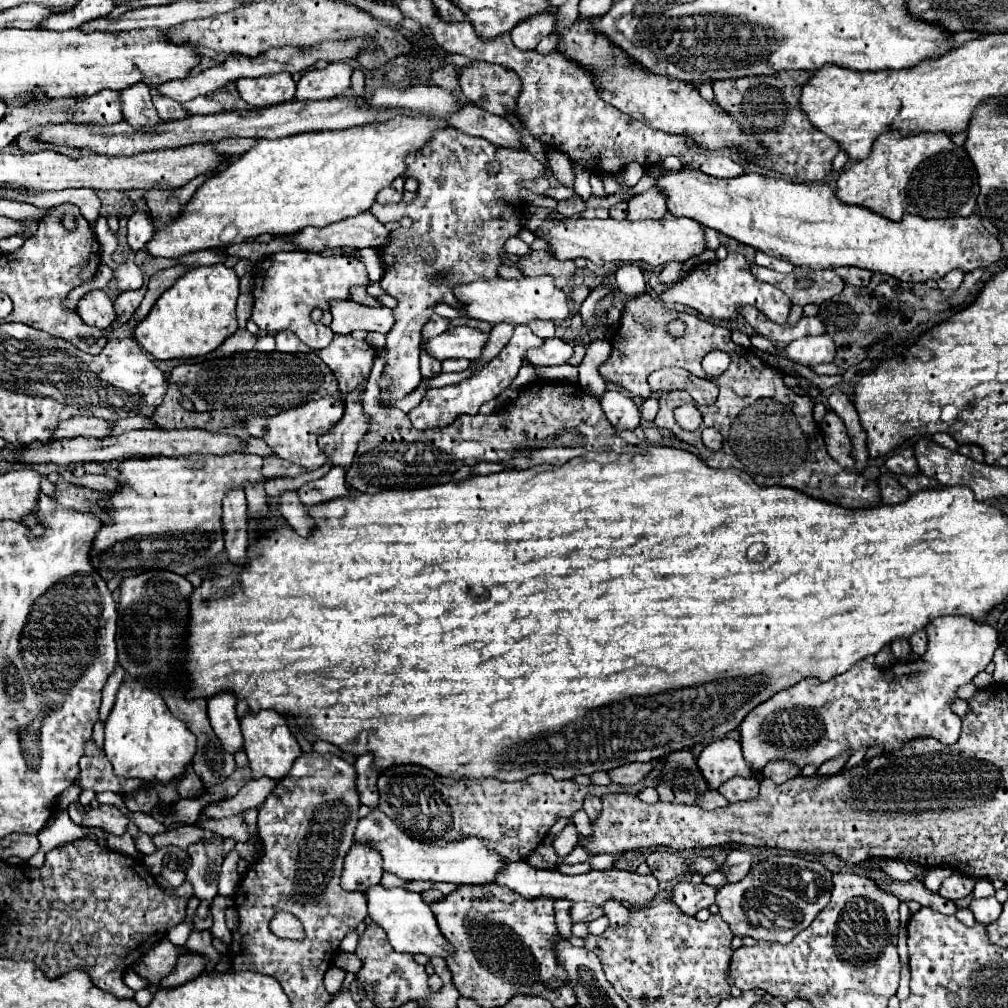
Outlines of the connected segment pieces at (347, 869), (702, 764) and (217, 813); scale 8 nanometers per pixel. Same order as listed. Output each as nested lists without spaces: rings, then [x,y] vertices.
[[[353,845],[353,849],[347,853],[343,875],[341,875],[341,887],[345,891],[359,891],[365,893],[369,887],[381,881],[383,867],[381,867],[381,855],[363,845]]]
[[[719,739],[707,745],[701,751],[697,765],[709,789],[719,789],[733,777],[761,777],[761,773],[757,775],[757,771],[743,759],[741,747],[735,739]]]
[[[261,777],[261,779],[251,779],[237,795],[225,799],[225,801],[219,801],[219,803],[211,803],[205,807],[205,815],[209,819],[225,819],[225,817],[233,817],[233,815],[239,815],[247,809],[253,809],[253,807],[261,807],[265,797],[273,791],[275,787],[275,781],[273,779],[267,779],[267,777]]]

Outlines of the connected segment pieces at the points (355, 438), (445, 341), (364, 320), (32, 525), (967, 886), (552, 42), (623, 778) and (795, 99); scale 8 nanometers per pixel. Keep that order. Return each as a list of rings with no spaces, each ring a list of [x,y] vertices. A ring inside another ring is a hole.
[[[365,381],[345,397],[345,413],[341,421],[318,439],[320,449],[325,451],[325,455],[333,461],[333,465],[341,465],[345,469],[349,469],[349,465],[353,463],[357,443],[369,431],[369,419],[359,399],[359,393],[363,389]]]
[[[451,327],[443,335],[437,335],[429,339],[427,351],[429,355],[437,357],[439,361],[453,359],[453,357],[465,357],[469,361],[475,361],[481,357],[481,351],[489,339],[489,333],[483,333],[475,327]]]
[[[329,301],[331,303],[331,315],[333,333],[349,335],[355,329],[365,331],[379,331],[387,333],[393,327],[393,311],[385,307],[365,307],[355,301]]]
[[[37,509],[31,511],[29,515],[25,515],[25,517],[21,519],[21,523],[23,523],[25,527],[29,527],[29,529],[33,531],[33,535],[43,535],[43,533],[45,533],[45,525],[37,519]]]
[[[955,873],[955,875],[951,875],[949,879],[945,879],[941,883],[939,895],[945,897],[945,899],[951,899],[951,901],[959,901],[959,899],[963,899],[963,897],[967,897],[967,895],[973,893],[975,883],[977,883],[977,879]]]
[[[551,33],[550,35],[543,37],[537,45],[536,51],[542,55],[545,55],[552,51],[558,42],[559,39],[557,39],[557,36],[554,33]]]
[[[631,763],[631,765],[623,765],[615,771],[611,771],[611,781],[619,783],[619,785],[635,785],[641,779],[645,779],[651,773],[653,765],[651,763]]]
[[[779,71],[775,75],[741,77],[715,81],[715,101],[737,119],[743,131],[753,133],[769,153],[755,159],[761,167],[781,173],[789,181],[813,183],[831,171],[831,161],[839,153],[839,145],[825,133],[815,129],[799,107],[801,87],[811,79],[809,71]]]

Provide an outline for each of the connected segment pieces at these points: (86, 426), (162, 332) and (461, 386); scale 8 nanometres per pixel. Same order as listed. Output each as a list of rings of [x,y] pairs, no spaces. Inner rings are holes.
[[[73,417],[63,421],[55,429],[57,439],[75,439],[75,437],[105,437],[111,433],[113,423],[97,417]]]
[[[223,263],[195,267],[157,299],[149,315],[135,327],[135,339],[147,353],[161,361],[207,355],[237,331],[237,297],[239,277],[233,269]]]
[[[527,325],[515,327],[515,333],[513,333],[511,341],[503,347],[501,355],[495,357],[493,361],[489,361],[477,375],[473,375],[467,381],[461,381],[457,385],[429,389],[422,402],[408,413],[412,425],[419,430],[443,428],[451,425],[459,415],[465,415],[465,413],[475,415],[475,413],[479,413],[479,407],[483,403],[495,399],[503,389],[507,389],[511,385],[511,381],[515,379],[515,375],[517,375],[517,371],[521,367],[521,359],[523,359],[525,351],[535,349],[541,343],[543,341],[537,335],[533,335]]]

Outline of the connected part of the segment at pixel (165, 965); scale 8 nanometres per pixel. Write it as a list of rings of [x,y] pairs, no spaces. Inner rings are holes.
[[[161,939],[139,959],[139,965],[133,965],[133,971],[149,985],[157,987],[157,983],[171,973],[181,951],[185,951],[185,947],[177,947],[169,939]]]

